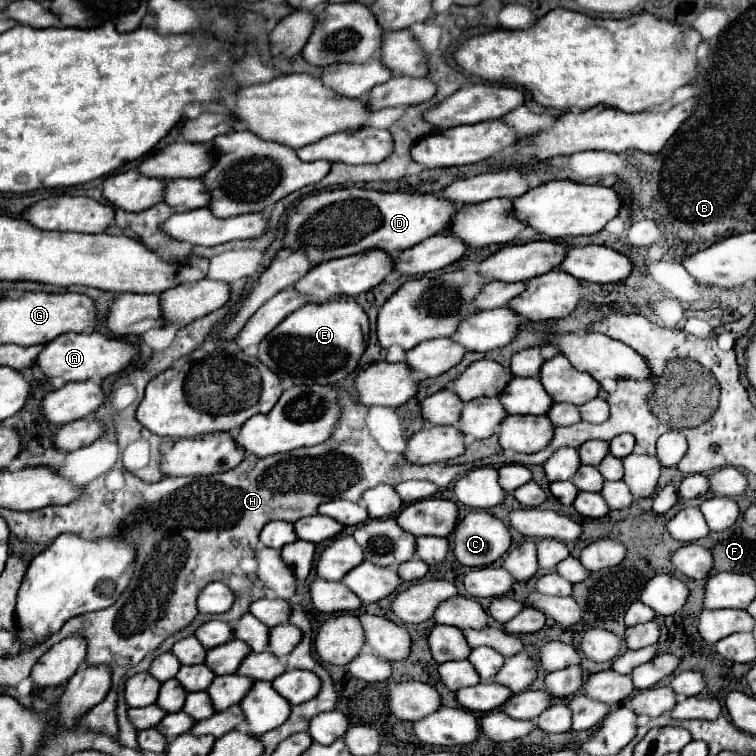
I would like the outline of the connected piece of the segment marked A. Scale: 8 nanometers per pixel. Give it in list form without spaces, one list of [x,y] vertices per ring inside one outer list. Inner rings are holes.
[[[66,332],[54,338],[52,342],[48,342],[38,354],[34,364],[40,368],[44,380],[62,378],[64,382],[82,382],[82,380],[100,382],[102,378],[124,370],[132,360],[136,360],[136,356],[138,356],[138,348],[120,338],[110,338],[100,332],[92,332],[92,334]]]

